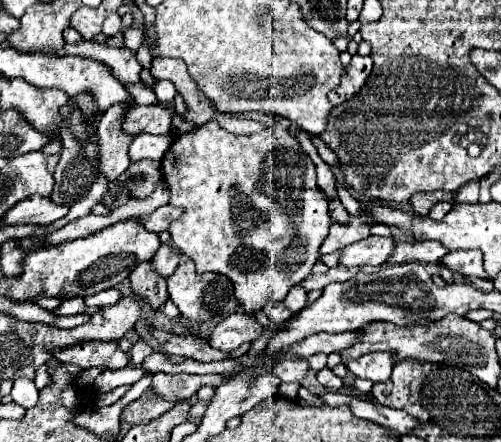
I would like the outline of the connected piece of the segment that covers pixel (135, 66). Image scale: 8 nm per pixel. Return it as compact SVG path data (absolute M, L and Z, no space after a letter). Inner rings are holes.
M78 41L78 43L66 43L62 55L78 55L78 57L92 57L94 61L104 61L112 67L112 75L120 83L136 83L140 81L140 69L142 65L136 61L134 51L126 47L110 47L106 43L96 41Z

